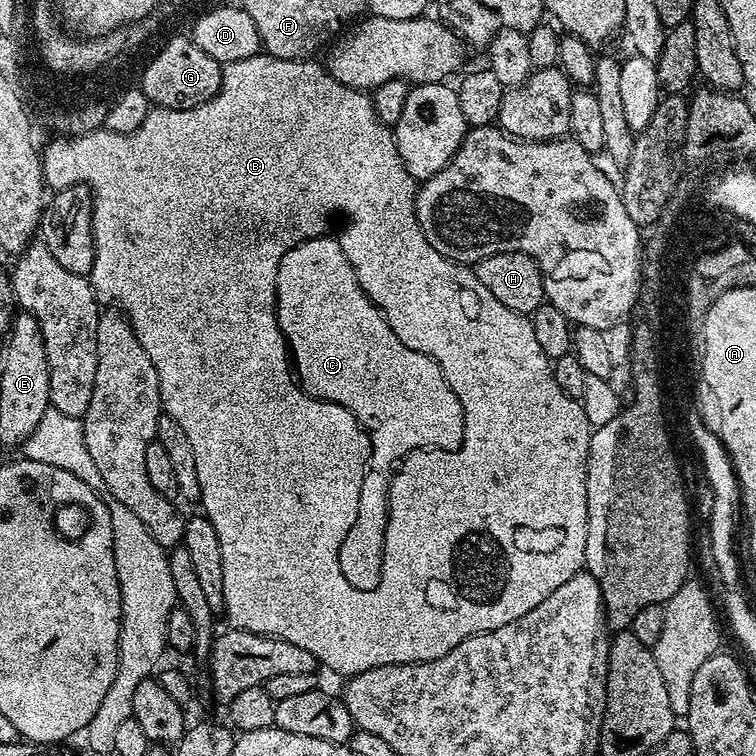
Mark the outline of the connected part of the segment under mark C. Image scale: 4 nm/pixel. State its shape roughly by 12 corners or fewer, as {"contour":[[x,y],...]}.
{"contour":[[331,236],[282,254],[300,387],[370,445],[342,578],[380,584],[388,488],[464,444],[438,362],[402,346]]}

